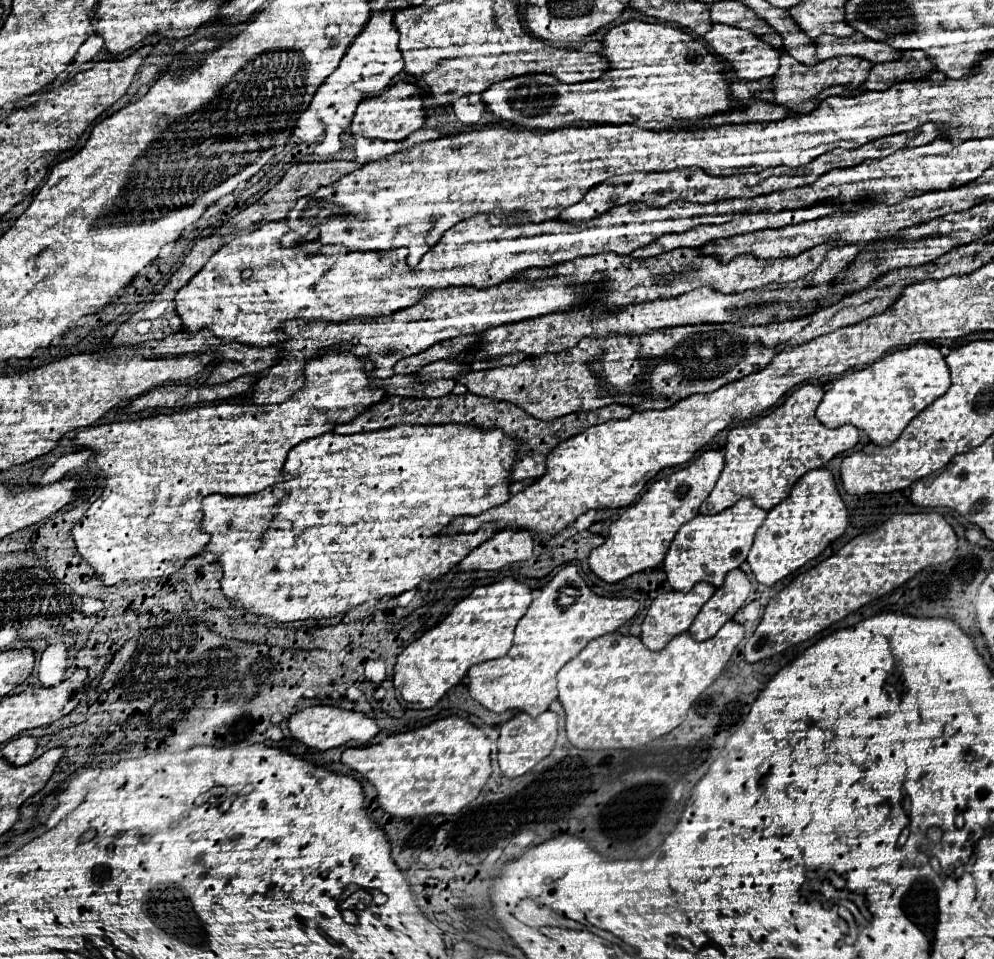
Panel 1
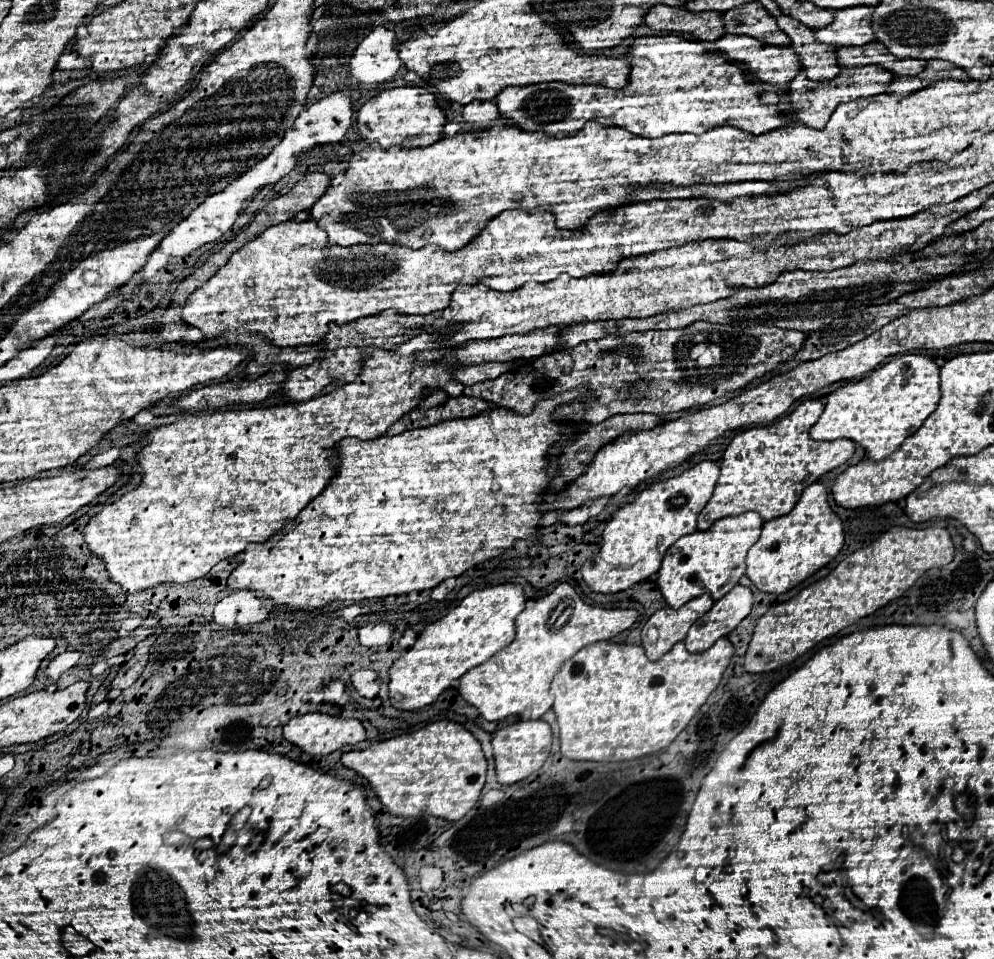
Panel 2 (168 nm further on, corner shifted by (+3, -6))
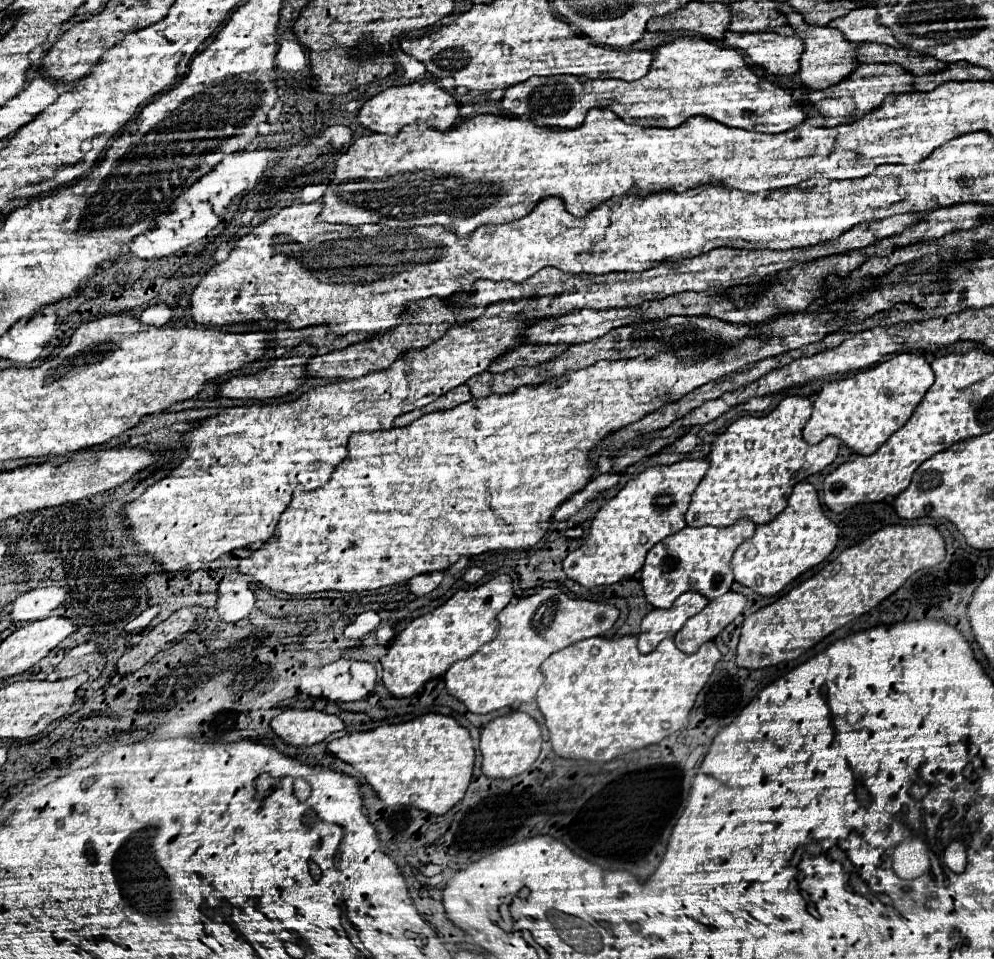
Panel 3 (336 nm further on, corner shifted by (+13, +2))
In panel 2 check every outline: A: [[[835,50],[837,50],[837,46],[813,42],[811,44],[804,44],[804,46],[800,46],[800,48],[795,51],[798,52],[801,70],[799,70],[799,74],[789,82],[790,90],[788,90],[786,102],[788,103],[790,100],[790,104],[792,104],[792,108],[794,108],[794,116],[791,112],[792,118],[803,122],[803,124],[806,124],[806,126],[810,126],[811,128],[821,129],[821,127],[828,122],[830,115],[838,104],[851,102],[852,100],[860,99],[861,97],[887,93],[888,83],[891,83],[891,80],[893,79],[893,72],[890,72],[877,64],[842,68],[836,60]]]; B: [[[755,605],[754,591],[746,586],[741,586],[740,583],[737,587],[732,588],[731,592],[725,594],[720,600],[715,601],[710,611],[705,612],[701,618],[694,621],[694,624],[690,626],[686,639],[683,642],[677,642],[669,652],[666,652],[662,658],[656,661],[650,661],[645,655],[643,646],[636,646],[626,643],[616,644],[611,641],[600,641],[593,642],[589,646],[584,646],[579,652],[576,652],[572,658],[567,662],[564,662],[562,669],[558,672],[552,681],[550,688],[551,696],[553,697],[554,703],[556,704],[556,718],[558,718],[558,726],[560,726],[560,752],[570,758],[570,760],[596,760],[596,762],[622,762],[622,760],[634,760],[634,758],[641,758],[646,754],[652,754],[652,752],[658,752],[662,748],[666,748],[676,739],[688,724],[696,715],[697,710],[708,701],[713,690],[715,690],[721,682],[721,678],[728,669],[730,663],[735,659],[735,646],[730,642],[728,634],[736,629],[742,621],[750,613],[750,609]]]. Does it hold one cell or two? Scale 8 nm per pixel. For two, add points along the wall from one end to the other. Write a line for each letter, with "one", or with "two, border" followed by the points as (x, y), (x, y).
A: two, border (801, 68), (804, 74), (812, 80), (830, 79), (842, 68)
B: two, border (727, 637), (719, 637), (700, 652), (689, 651), (683, 641)

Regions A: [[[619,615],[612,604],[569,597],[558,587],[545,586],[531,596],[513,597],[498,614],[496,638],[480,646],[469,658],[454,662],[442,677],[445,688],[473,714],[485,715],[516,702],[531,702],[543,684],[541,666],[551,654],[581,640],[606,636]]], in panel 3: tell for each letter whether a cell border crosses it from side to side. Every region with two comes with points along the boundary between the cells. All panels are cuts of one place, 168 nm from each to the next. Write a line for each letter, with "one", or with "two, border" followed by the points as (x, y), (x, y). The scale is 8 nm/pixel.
A: one

